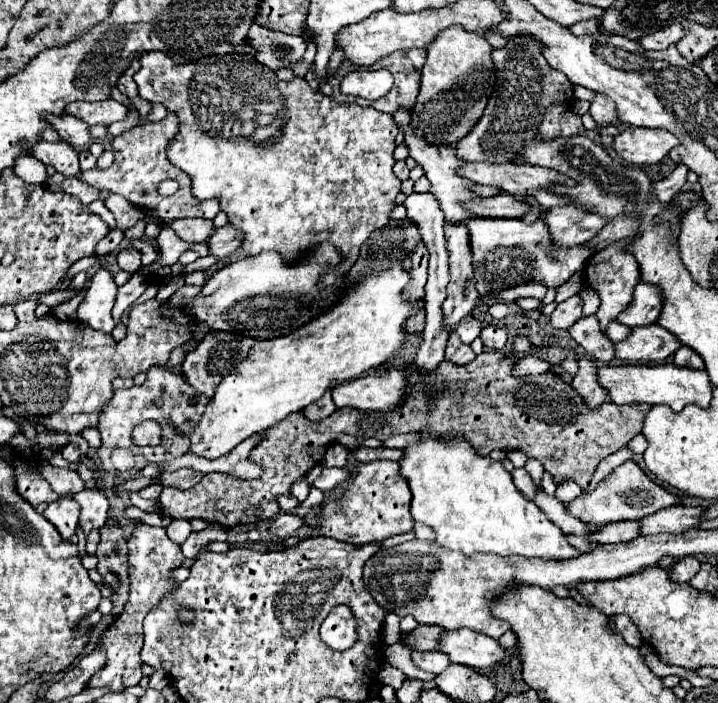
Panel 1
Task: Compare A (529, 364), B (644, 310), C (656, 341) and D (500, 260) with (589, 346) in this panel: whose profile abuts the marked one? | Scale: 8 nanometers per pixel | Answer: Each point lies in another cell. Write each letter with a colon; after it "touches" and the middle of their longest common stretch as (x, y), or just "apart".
A: apart
B: apart
C: touches (614, 350)
D: apart

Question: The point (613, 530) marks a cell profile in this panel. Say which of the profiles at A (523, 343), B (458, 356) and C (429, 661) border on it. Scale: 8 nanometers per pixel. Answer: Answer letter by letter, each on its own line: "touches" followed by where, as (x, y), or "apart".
A: apart
B: apart
C: apart

